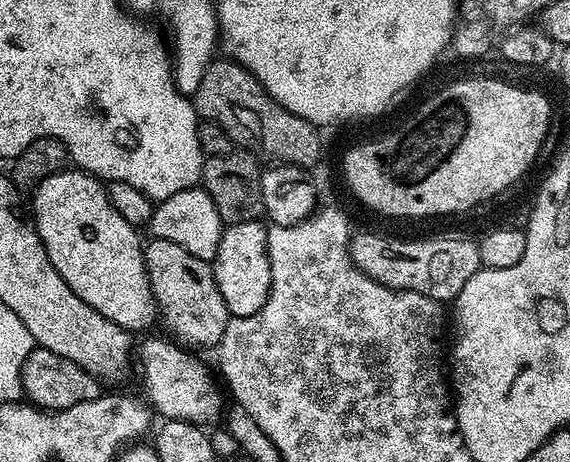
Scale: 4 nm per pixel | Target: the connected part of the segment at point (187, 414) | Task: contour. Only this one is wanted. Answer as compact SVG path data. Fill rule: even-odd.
M147 340L140 348L138 345L137 368L139 364L139 376L143 379L144 390L147 391L146 403L158 415L160 412L163 420L184 420L200 426L208 426L215 419L218 421L221 406L219 408L220 385L216 377L207 373L205 365L197 364L193 357L186 356L191 354L184 351L178 343L167 340Z

